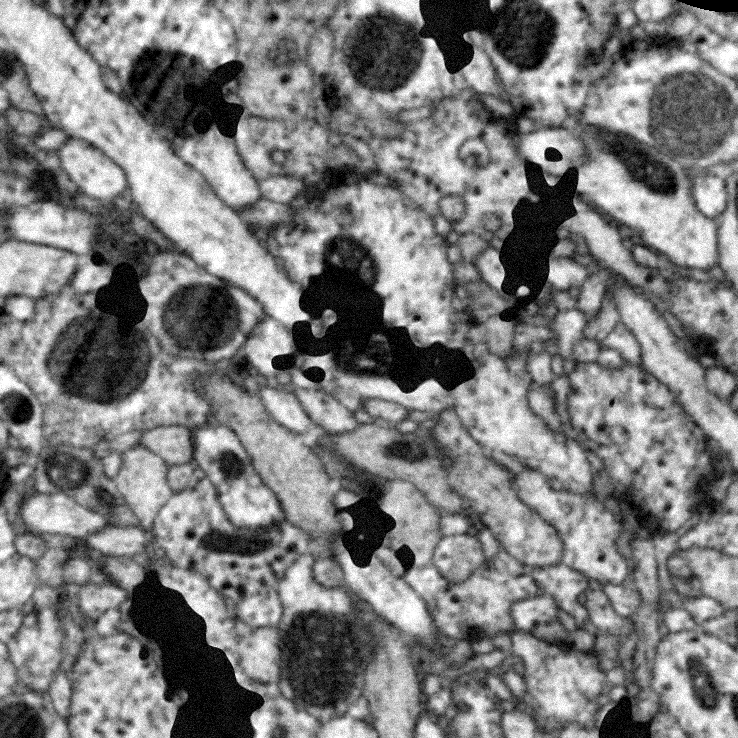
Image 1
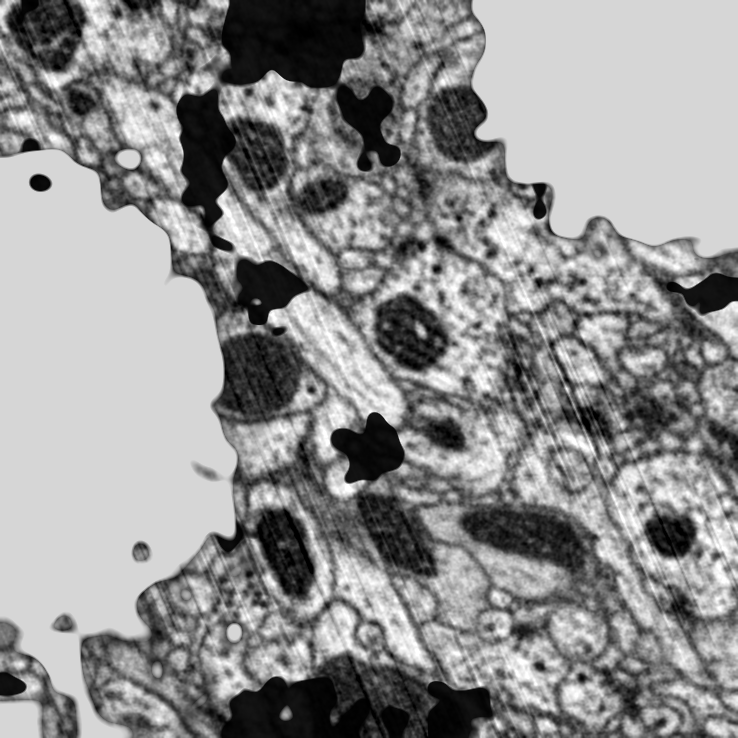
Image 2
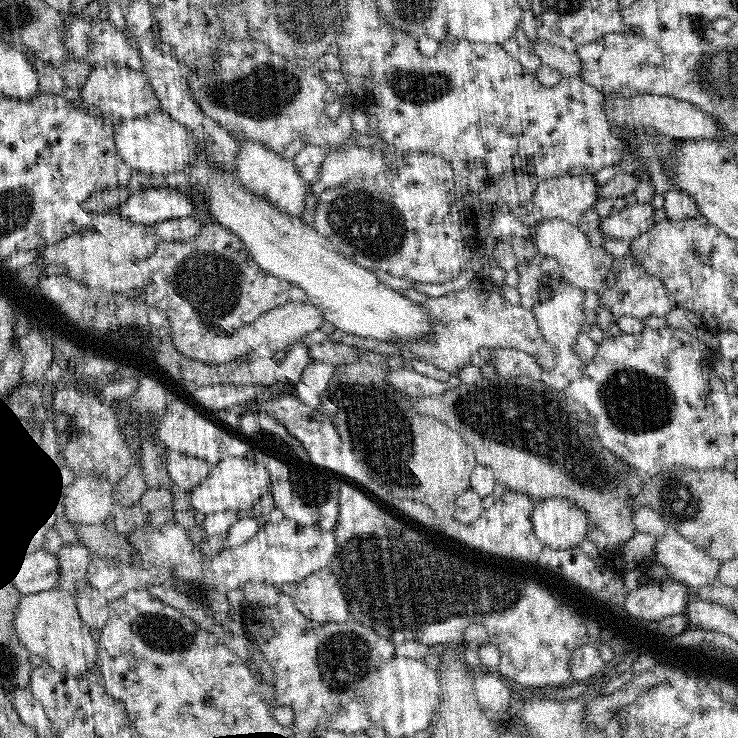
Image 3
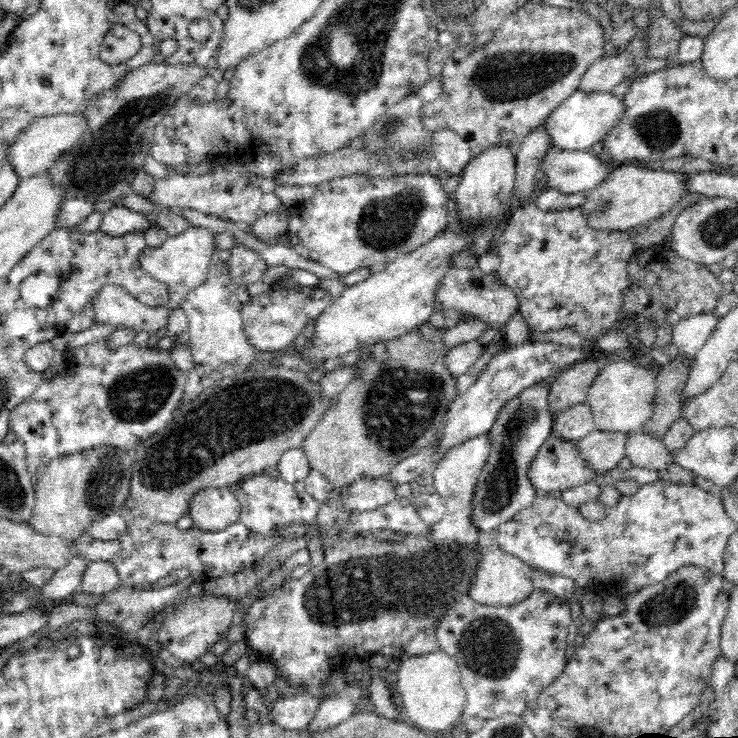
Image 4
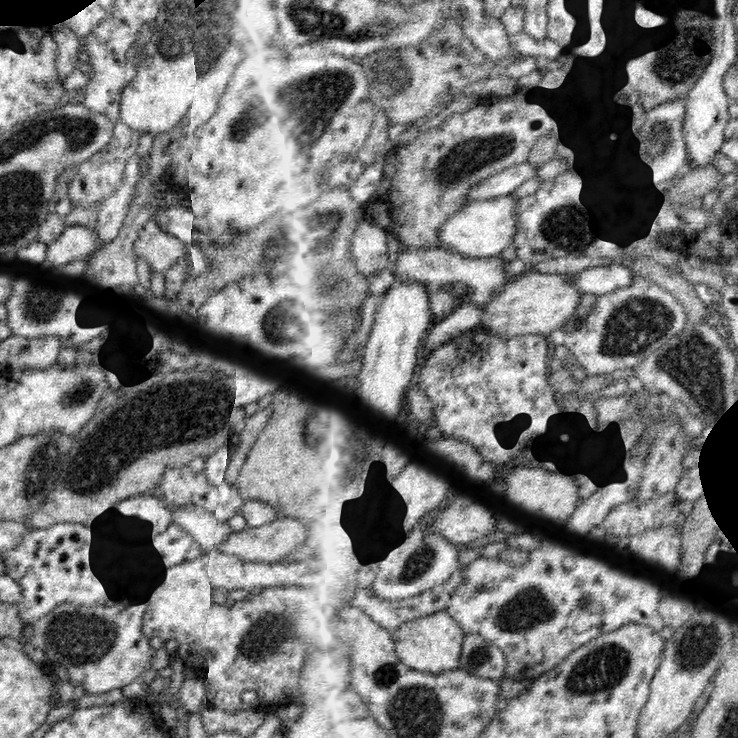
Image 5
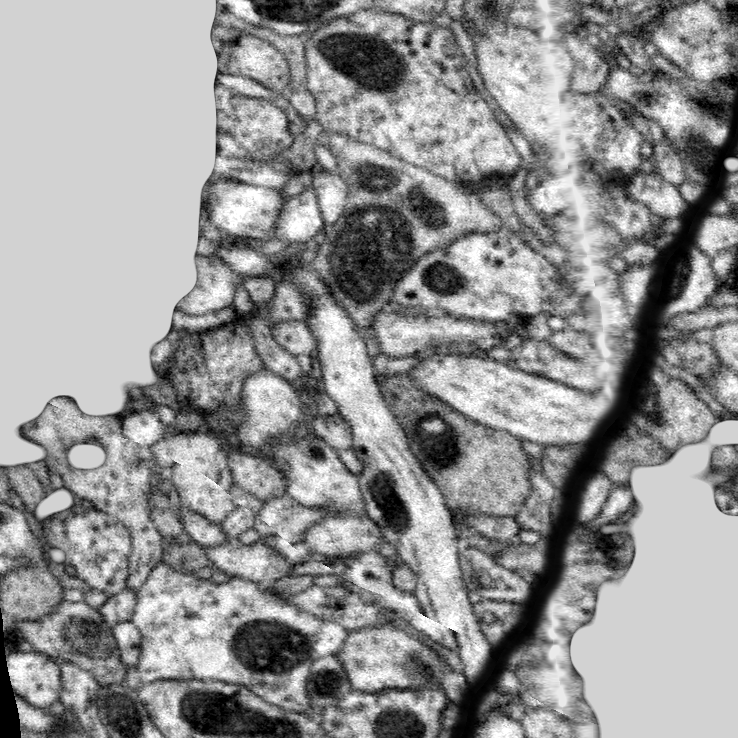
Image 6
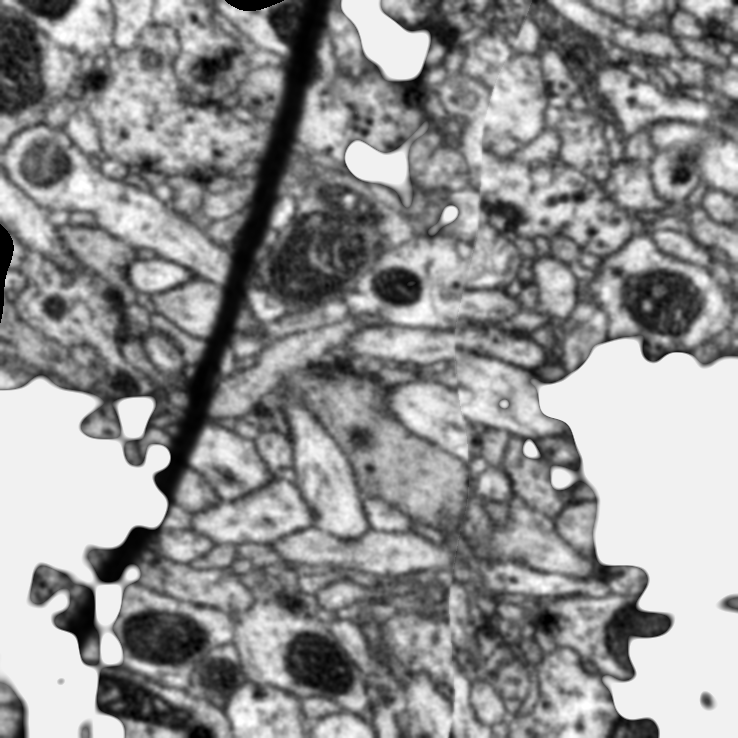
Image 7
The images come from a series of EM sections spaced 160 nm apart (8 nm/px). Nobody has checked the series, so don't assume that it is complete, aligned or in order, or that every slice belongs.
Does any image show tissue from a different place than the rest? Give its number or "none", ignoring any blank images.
none

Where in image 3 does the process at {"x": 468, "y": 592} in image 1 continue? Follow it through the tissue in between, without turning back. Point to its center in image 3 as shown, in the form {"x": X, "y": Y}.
{"x": 503, "y": 543}

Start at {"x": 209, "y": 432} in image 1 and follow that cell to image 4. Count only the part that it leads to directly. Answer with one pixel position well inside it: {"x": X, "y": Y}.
{"x": 503, "y": 489}

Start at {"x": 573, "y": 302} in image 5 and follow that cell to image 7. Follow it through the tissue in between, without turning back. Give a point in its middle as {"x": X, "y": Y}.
{"x": 202, "y": 309}

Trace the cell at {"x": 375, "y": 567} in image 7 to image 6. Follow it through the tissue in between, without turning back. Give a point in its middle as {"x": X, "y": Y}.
{"x": 336, "y": 538}

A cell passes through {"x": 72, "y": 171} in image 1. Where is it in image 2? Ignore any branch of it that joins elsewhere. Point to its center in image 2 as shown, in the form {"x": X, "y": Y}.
{"x": 185, "y": 231}

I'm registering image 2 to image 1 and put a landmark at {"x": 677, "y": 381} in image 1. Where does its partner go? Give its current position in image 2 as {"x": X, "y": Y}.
{"x": 725, "y": 477}

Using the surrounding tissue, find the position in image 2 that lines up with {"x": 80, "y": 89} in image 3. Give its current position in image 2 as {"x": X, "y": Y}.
{"x": 138, "y": 176}

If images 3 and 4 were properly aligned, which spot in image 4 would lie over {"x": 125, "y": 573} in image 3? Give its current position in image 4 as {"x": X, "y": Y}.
{"x": 700, "y": 543}

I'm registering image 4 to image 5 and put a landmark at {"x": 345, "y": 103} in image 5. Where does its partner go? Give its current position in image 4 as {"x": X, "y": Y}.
{"x": 415, "y": 8}

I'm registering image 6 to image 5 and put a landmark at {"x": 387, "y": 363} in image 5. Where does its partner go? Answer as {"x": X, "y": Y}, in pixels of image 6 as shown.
{"x": 318, "y": 312}

